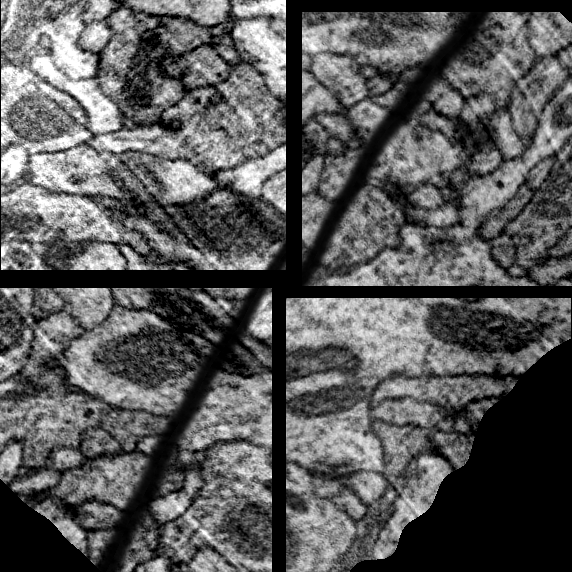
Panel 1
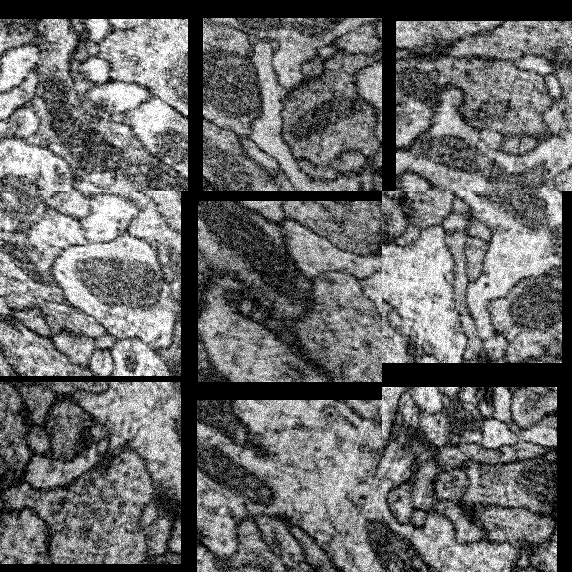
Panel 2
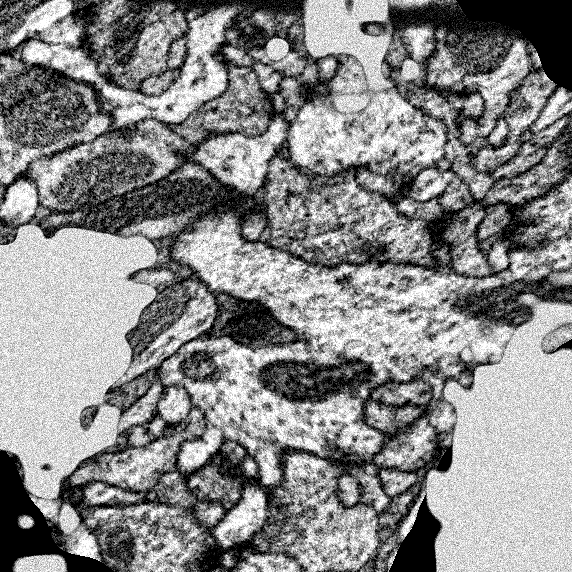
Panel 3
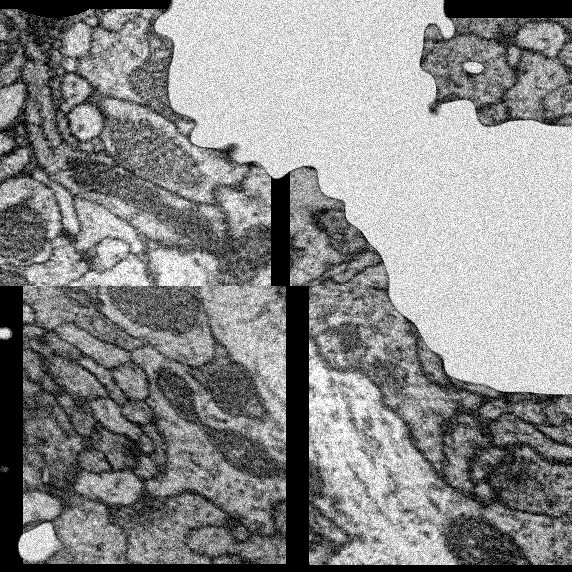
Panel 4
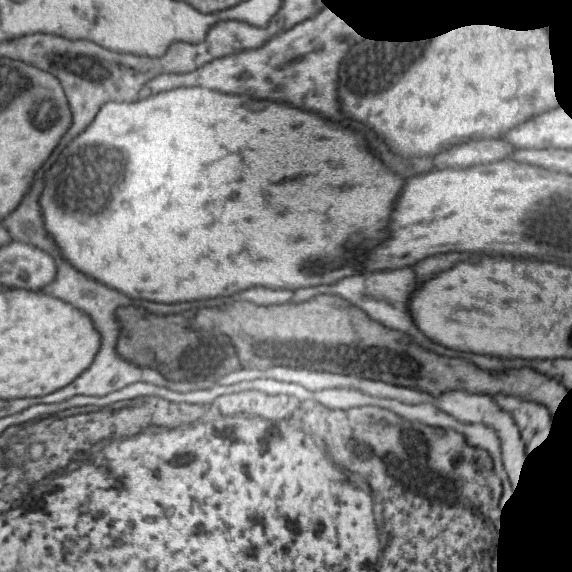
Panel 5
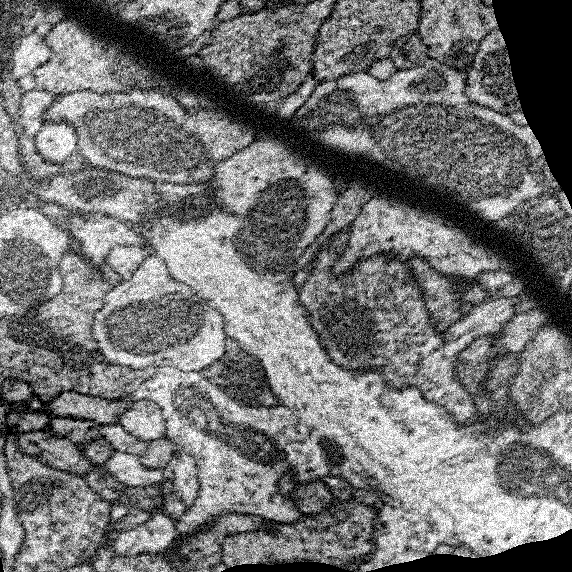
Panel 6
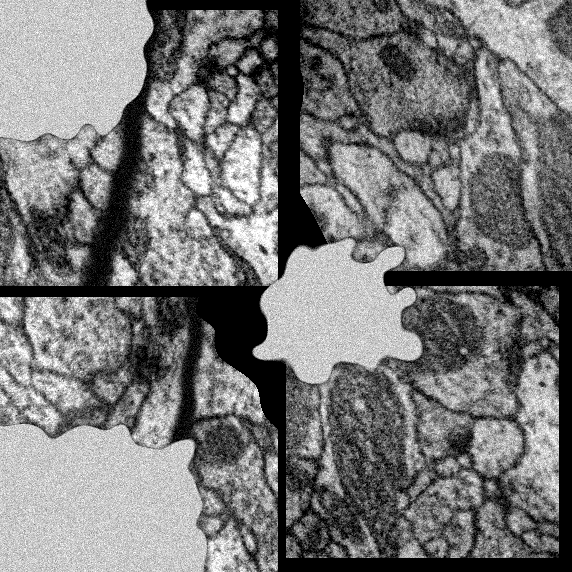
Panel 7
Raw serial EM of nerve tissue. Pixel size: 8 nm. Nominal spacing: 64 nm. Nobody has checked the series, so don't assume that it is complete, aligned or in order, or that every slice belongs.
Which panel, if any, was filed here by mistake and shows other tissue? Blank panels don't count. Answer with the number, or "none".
5

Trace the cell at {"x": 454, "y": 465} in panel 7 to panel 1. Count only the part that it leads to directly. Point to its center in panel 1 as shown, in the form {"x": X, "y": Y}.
{"x": 379, "y": 84}

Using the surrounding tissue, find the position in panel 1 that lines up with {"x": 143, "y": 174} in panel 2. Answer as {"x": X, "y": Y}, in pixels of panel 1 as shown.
{"x": 76, "y": 213}

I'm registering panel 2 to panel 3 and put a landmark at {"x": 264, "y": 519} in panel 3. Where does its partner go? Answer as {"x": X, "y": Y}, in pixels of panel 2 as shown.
{"x": 67, "y": 492}

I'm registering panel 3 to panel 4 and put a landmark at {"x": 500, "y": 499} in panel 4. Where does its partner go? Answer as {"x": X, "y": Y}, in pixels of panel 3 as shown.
{"x": 516, "y": 256}

